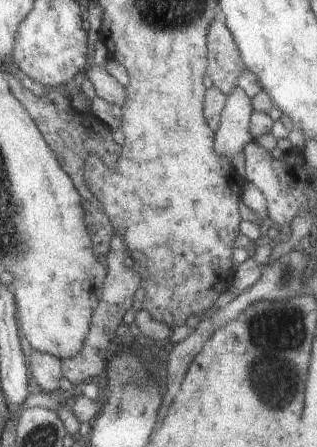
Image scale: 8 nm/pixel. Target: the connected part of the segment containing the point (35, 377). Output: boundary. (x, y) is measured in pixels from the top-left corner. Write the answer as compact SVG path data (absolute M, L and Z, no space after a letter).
M34 350L27 363L29 378L38 391L45 393L59 390L59 380L63 377L59 358Z

